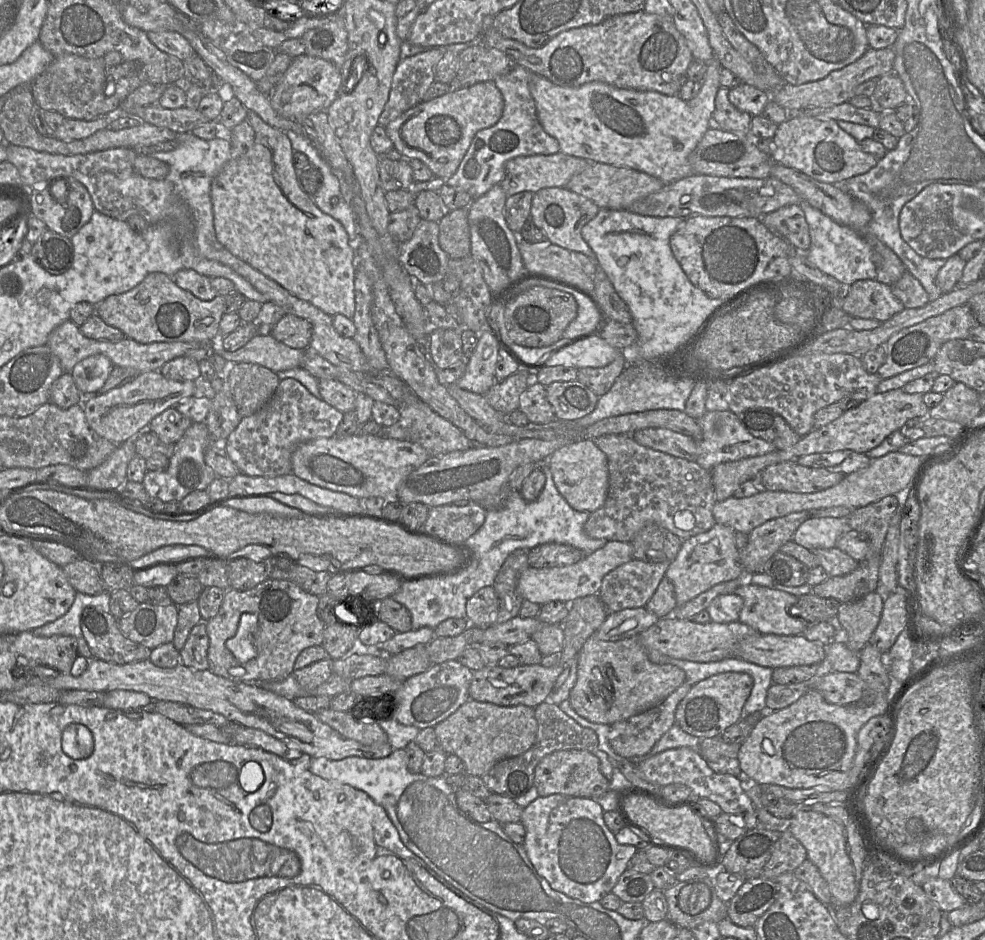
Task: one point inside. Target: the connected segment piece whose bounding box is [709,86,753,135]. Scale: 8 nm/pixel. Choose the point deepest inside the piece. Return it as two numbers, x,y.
726,116

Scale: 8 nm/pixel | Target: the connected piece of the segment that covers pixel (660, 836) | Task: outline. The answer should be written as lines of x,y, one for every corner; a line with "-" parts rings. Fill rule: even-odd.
632,795
625,800
625,811
629,820
647,833
651,844
658,842
668,846
680,846
707,864
716,862
717,853
711,837
707,834
701,819
690,808
666,808
645,797

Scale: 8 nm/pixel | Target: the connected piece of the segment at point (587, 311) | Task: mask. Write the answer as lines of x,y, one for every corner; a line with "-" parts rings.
564,286
555,288
570,293
578,305
577,317
565,329
563,337
575,340
597,333
602,326
602,317
593,302
571,288

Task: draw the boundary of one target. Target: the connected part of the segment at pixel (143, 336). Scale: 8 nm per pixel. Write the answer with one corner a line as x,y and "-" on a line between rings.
153,272
133,289
108,296
98,303
96,314
106,324
121,330
125,337
142,344
188,342
211,346
219,341
219,323
224,314
225,297
216,295
209,301
200,300
177,286
172,277

